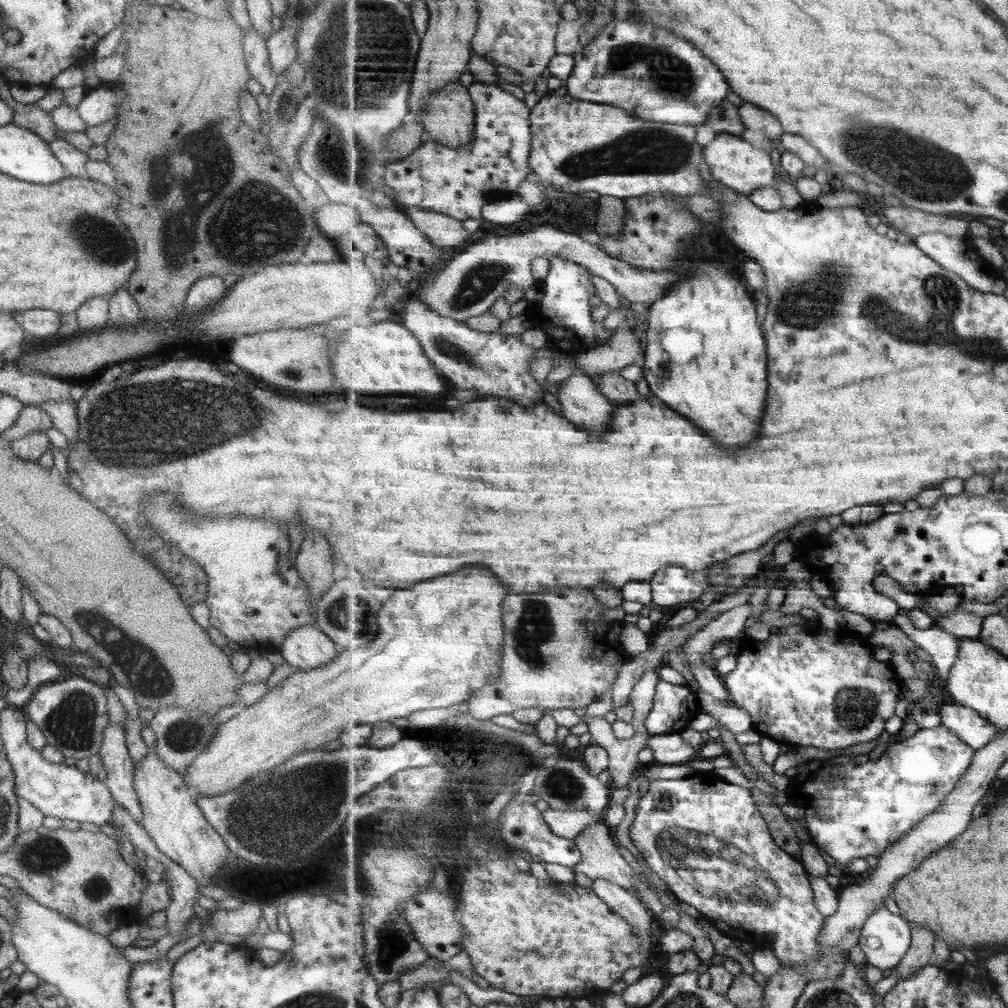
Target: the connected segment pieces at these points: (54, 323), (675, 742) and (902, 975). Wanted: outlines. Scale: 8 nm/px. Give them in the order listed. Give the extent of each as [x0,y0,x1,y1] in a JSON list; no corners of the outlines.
[[11,309,62,340],[649,734,694,765],[897,922,936,980]]

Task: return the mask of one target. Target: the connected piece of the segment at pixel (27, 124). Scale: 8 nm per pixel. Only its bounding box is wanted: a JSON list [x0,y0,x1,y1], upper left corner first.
[12,103,56,143]

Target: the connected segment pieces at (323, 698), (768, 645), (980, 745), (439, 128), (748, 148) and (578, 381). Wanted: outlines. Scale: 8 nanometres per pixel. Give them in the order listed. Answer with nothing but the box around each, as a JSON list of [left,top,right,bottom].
[[186,566,508,796],[724,625,904,751],[937,704,1001,751],[420,78,477,150],[705,133,777,196],[559,376,618,436]]

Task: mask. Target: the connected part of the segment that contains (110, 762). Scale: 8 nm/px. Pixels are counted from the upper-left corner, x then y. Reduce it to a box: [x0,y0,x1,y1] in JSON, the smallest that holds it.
[98,725,144,823]

